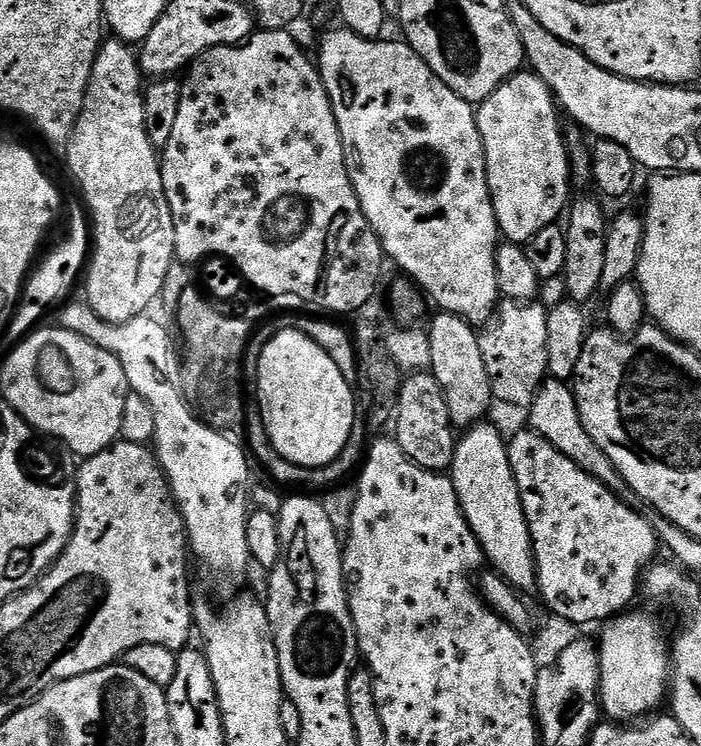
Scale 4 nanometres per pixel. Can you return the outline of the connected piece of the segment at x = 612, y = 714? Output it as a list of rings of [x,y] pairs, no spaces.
[[[632,611],[613,616],[603,625],[604,633],[598,636],[600,702],[603,715],[612,722],[636,722],[655,713],[670,692],[669,637],[664,637],[663,626],[650,613]]]

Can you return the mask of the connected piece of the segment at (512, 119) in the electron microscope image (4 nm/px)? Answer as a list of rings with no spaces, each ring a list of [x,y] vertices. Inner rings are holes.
[[[521,70],[502,82],[502,86],[498,86],[490,98],[483,100],[475,109],[475,114],[476,125],[484,143],[488,189],[492,195],[501,237],[523,246],[527,240],[534,238],[534,234],[538,234],[538,230],[546,230],[546,226],[557,223],[570,204],[570,148],[567,143],[564,145],[564,136],[560,133],[561,113],[558,111],[556,97],[535,72]]]

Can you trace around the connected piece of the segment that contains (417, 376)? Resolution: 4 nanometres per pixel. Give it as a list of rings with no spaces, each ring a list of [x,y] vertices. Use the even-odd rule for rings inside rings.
[[[431,371],[413,372],[400,381],[400,397],[394,417],[395,440],[418,466],[431,472],[447,473],[456,453],[457,433],[450,418],[448,403]],[[453,432],[453,433],[452,433]]]

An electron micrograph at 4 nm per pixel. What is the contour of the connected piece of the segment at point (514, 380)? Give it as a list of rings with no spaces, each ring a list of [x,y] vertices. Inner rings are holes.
[[[520,302],[515,305],[516,320],[508,320],[504,306],[497,307],[496,315],[483,325],[479,333],[482,362],[486,362],[486,378],[490,378],[492,395],[504,404],[527,409],[546,378],[547,316],[549,309],[540,302]]]

